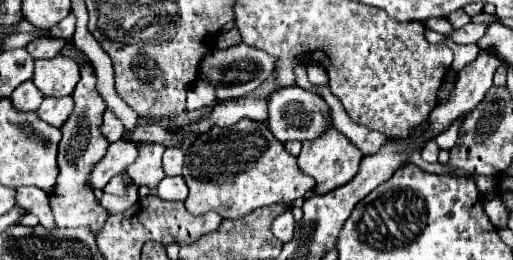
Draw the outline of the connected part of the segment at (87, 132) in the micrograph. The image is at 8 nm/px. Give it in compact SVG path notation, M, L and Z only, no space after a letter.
M82 64L80 74L82 74L80 82L76 84L76 90L72 94L74 104L76 104L74 112L60 128L62 130L62 140L58 146L60 174L56 178L52 194L50 194L50 208L54 214L56 226L76 226L76 228L86 226L86 228L92 228L94 234L98 234L100 228L104 228L110 214L96 200L92 186L88 184L88 176L92 174L92 168L98 164L98 160L102 160L102 156L108 148L108 140L104 136L100 136L100 130L98 130L98 126L102 124L102 114L106 110L106 104L96 90L94 68L88 64Z

